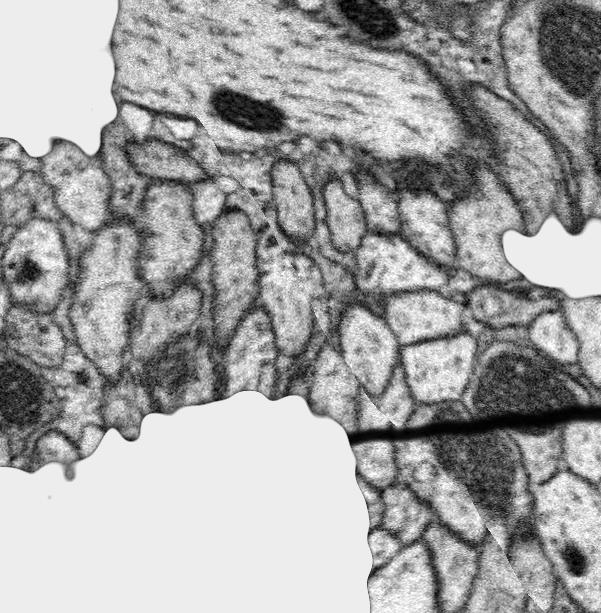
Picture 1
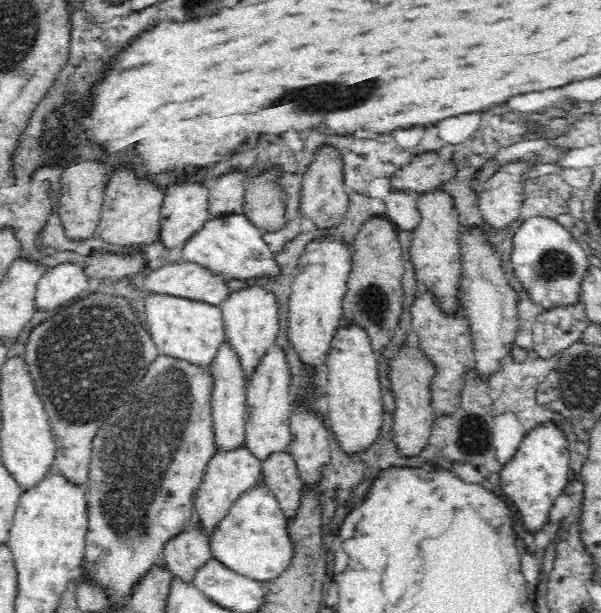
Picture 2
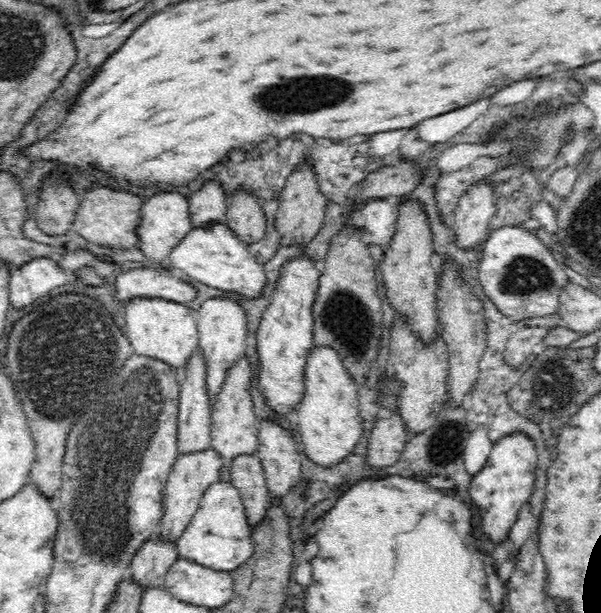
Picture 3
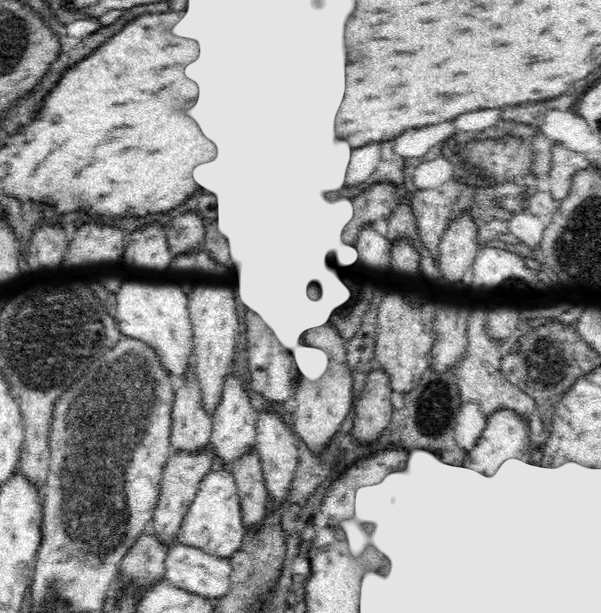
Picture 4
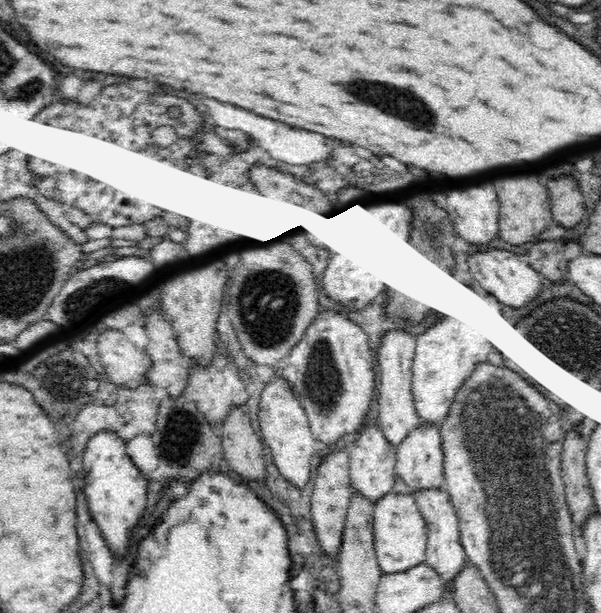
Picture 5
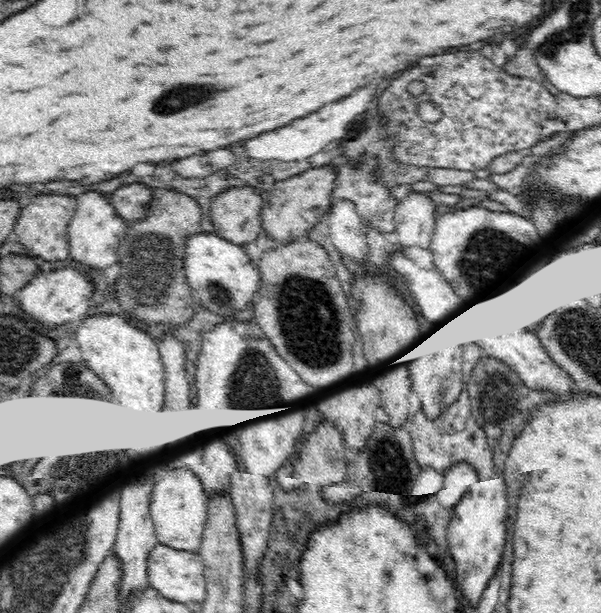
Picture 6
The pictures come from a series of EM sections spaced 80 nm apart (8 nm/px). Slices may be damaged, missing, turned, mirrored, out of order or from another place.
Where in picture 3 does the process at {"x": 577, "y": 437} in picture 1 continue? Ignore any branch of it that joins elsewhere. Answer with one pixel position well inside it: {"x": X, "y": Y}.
{"x": 4, "y": 454}

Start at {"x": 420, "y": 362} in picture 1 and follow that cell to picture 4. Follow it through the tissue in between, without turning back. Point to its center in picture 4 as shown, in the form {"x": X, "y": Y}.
{"x": 157, "y": 312}

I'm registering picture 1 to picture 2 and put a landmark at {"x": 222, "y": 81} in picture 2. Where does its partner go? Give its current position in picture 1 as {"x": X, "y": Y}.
{"x": 356, "y": 93}

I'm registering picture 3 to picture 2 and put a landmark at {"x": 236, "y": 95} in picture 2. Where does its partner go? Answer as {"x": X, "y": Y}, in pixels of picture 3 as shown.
{"x": 258, "y": 84}

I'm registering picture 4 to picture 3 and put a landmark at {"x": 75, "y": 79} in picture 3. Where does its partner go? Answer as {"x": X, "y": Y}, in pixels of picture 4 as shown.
{"x": 72, "y": 82}

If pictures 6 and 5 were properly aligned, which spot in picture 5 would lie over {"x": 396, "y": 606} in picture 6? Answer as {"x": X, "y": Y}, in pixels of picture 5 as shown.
{"x": 209, "y": 576}

